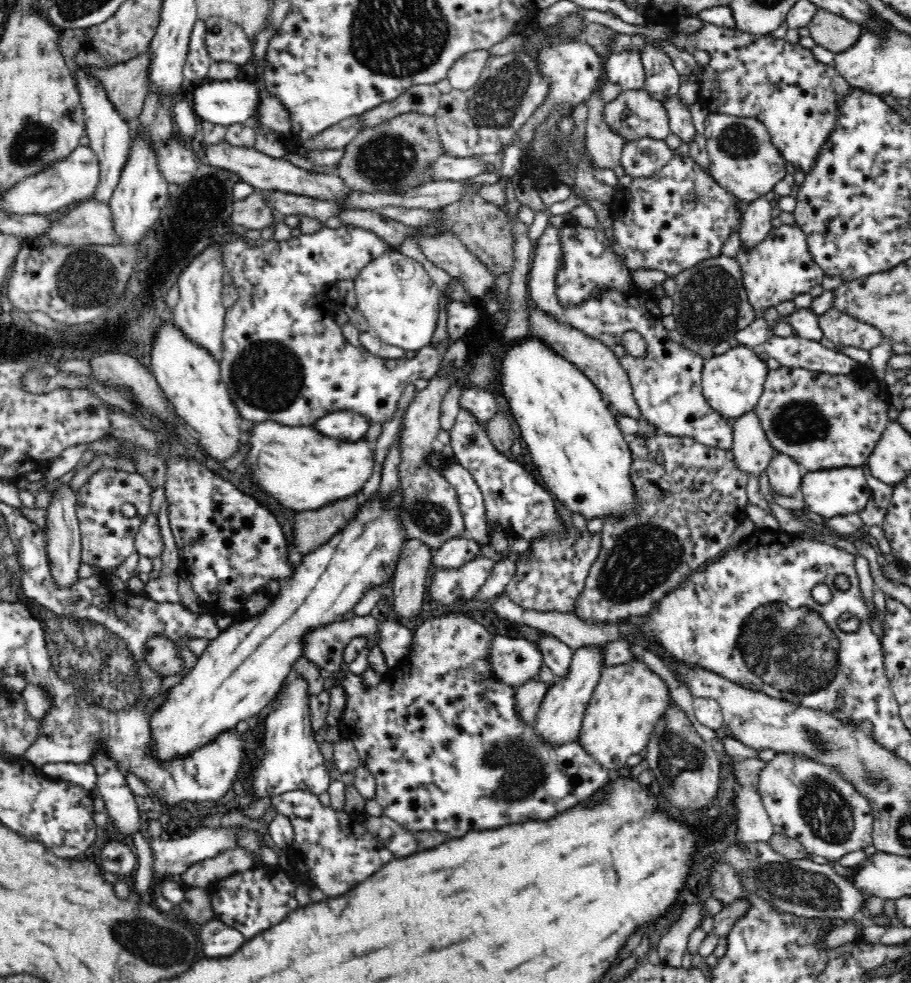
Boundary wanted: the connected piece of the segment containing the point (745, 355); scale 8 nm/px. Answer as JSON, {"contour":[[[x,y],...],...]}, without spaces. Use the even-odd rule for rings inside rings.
{"contour":[[[740,344],[721,355],[714,355],[703,361],[701,386],[709,406],[723,418],[736,420],[754,411],[764,391],[769,368],[765,361],[756,355],[756,349]]]}

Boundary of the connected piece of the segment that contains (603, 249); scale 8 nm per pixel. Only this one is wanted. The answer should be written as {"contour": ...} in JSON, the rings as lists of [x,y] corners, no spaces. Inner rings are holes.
{"contour":[[[576,223],[567,224],[559,229],[559,237],[564,252],[564,266],[560,266],[555,278],[556,297],[560,305],[579,305],[590,297],[603,294],[604,290],[623,291],[630,288],[630,270],[623,258],[613,252],[603,228],[595,230]]]}

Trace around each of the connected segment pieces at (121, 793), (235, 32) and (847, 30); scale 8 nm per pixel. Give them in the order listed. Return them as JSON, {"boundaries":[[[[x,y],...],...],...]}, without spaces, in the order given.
{"boundaries":[[[[106,753],[93,758],[97,772],[97,788],[105,802],[106,813],[122,834],[132,834],[140,828],[140,816],[136,795],[126,783],[126,777],[114,765],[114,759]]],[[[210,16],[204,21],[205,46],[213,61],[231,62],[237,66],[249,63],[253,55],[252,40],[239,24],[218,16]]],[[[818,8],[807,27],[816,45],[835,54],[850,50],[863,31],[858,23],[822,8]]]]}

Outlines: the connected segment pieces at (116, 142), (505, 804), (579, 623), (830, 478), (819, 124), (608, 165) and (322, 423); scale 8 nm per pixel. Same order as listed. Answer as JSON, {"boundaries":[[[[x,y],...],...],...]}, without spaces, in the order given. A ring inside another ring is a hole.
{"boundaries":[[[[82,70],[78,72],[78,90],[80,90],[81,105],[84,109],[84,118],[86,118],[85,134],[90,139],[89,147],[99,160],[98,187],[91,198],[109,203],[112,193],[120,182],[121,170],[124,168],[131,151],[130,124],[120,117],[112,102],[108,101],[108,96],[104,93],[104,86],[96,86],[96,82],[92,78],[88,78],[86,72],[82,72]]],[[[474,610],[460,612],[448,612],[433,616],[430,620],[425,620],[413,630],[414,633],[414,652],[408,660],[408,666],[404,668],[404,692],[400,688],[394,688],[394,684],[377,683],[374,686],[364,685],[362,675],[355,675],[345,670],[342,684],[347,694],[346,706],[342,719],[338,724],[341,740],[352,742],[357,751],[362,764],[368,767],[376,781],[375,799],[383,808],[383,814],[407,828],[409,831],[428,831],[437,830],[448,835],[448,838],[464,836],[470,830],[490,830],[496,826],[506,826],[512,822],[528,822],[528,820],[540,820],[552,818],[565,810],[575,807],[582,803],[586,798],[592,796],[600,788],[606,786],[609,778],[612,778],[612,770],[604,769],[584,750],[584,747],[577,741],[570,741],[564,745],[550,745],[548,742],[540,741],[532,723],[524,722],[519,714],[516,714],[514,688],[504,682],[492,677],[489,669],[490,638],[492,634],[484,629],[476,617],[473,616]]],[[[504,594],[498,595],[492,602],[495,613],[503,619],[507,618],[512,625],[526,626],[538,628],[545,633],[554,635],[558,640],[567,644],[573,651],[580,647],[600,646],[610,641],[620,641],[622,636],[630,634],[630,627],[628,625],[594,625],[594,623],[584,623],[582,619],[578,619],[575,613],[560,613],[560,612],[547,612],[542,613],[538,611],[524,610],[516,603],[510,601]]],[[[832,467],[816,472],[808,471],[802,476],[800,488],[805,506],[824,520],[859,514],[872,496],[865,472],[861,467]]],[[[706,23],[702,30],[691,35],[674,33],[670,42],[678,49],[684,47],[686,51],[686,48],[696,48],[696,51],[706,51],[712,57],[704,66],[699,81],[700,89],[697,98],[702,108],[712,114],[756,118],[770,133],[772,144],[780,151],[784,161],[792,164],[796,171],[808,173],[819,157],[821,146],[835,129],[840,102],[852,90],[851,84],[838,74],[834,65],[816,61],[811,50],[802,48],[800,44],[792,46],[784,40],[772,42],[768,38],[759,38],[758,35],[742,32],[737,27],[726,28],[710,23]]],[[[598,90],[588,99],[585,137],[588,151],[594,157],[594,163],[604,169],[613,169],[619,164],[625,142],[620,135],[606,125],[604,115],[602,115],[605,105],[600,101]]],[[[339,411],[319,419],[312,427],[321,434],[324,432],[328,436],[354,442],[366,436],[370,425],[364,416],[359,416],[356,412]]]]}

